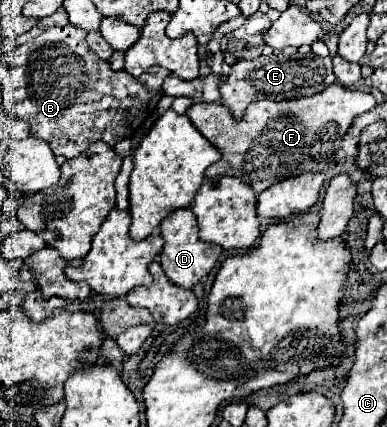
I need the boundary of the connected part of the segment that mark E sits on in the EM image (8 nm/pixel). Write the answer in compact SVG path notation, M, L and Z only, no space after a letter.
M285 48L281 54L259 56L257 60L241 60L237 66L231 66L231 74L227 76L227 84L221 86L221 100L229 106L235 118L243 118L245 108L257 100L293 100L303 96L313 96L325 90L329 84L335 82L335 74L331 70L331 56L327 60L309 54L299 60L299 52L295 48Z

